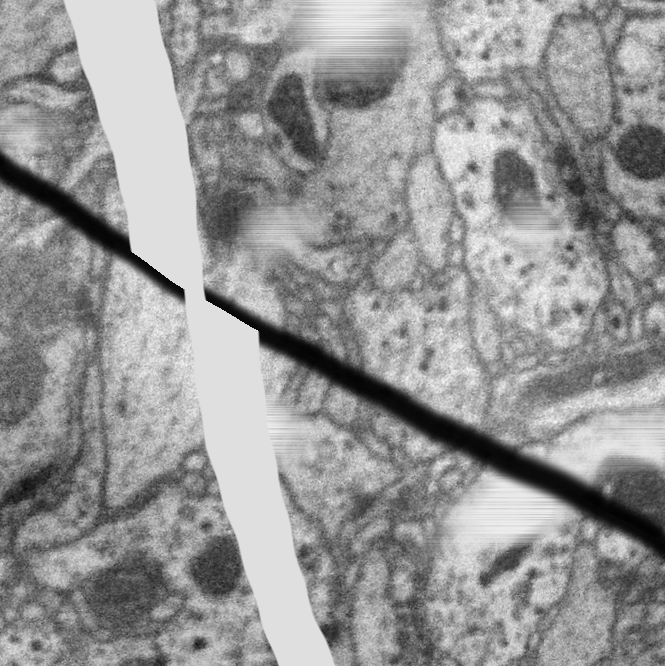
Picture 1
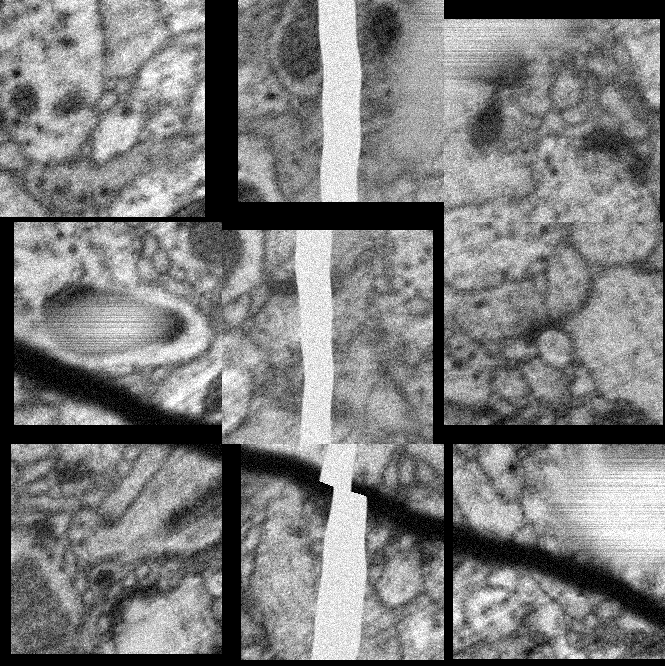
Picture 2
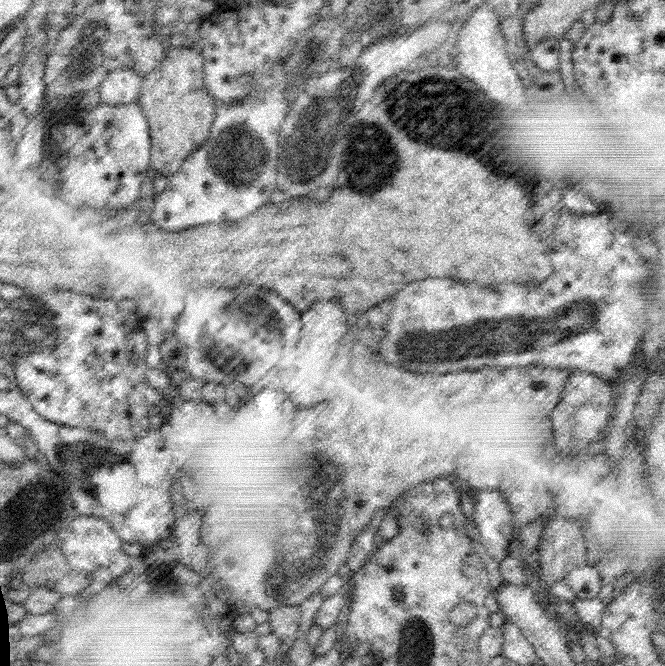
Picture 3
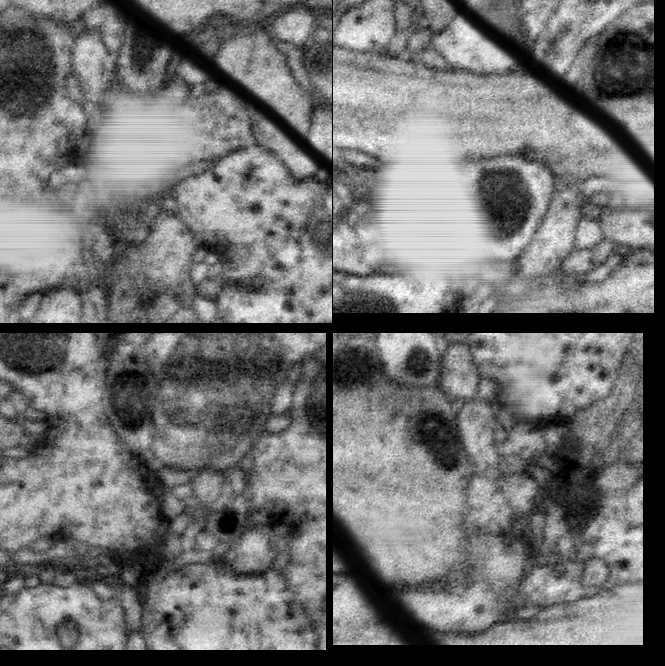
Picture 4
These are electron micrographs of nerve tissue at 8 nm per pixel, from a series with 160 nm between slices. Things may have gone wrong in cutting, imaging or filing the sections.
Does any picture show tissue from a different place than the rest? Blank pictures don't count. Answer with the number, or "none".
none

